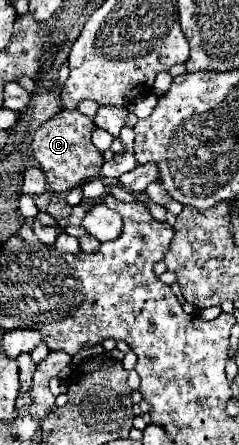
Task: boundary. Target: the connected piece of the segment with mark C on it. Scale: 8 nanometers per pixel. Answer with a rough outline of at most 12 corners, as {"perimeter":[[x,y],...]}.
{"perimeter":[[62,110],[32,148],[50,190],[98,176],[92,118]]}

